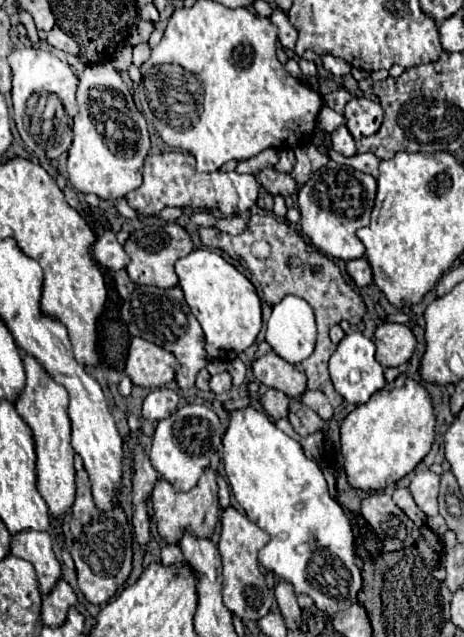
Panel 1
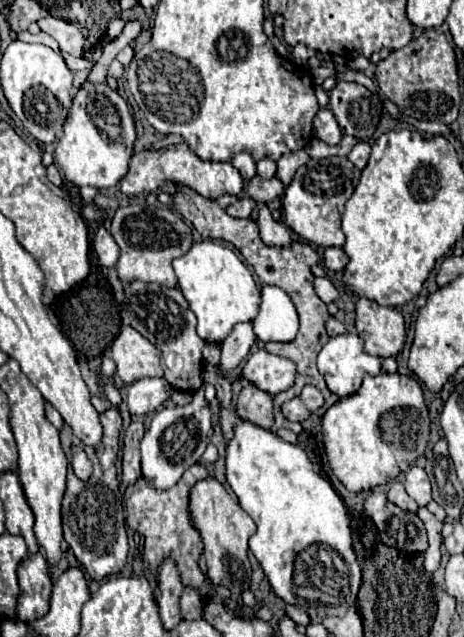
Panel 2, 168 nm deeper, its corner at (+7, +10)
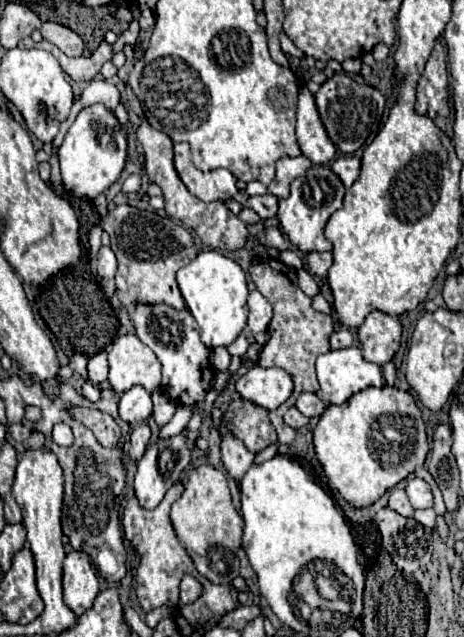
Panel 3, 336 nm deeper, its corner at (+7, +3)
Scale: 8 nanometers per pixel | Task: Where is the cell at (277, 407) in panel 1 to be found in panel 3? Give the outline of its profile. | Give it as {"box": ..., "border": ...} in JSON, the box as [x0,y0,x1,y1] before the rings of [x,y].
{"box":[224,400,276,454],"border":[[[234,400],[224,412],[224,420],[228,430],[232,430],[252,454],[276,442],[274,426],[268,420],[268,410],[250,400]]]}

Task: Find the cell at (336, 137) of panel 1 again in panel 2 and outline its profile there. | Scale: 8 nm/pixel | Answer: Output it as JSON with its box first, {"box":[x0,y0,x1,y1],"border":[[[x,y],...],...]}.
{"box":[314,107,342,145],"border":[[[320,107],[314,121],[314,133],[316,133],[316,139],[328,143],[328,145],[338,145],[342,141],[342,133],[340,133],[340,127],[332,115],[330,109],[326,107]]]}

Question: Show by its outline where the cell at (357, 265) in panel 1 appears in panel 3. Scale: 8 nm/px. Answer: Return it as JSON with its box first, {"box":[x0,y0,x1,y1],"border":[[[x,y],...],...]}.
{"box":[306,252,332,278],"border":[[[310,252],[306,264],[308,264],[308,272],[312,276],[324,278],[332,266],[332,252]]]}

